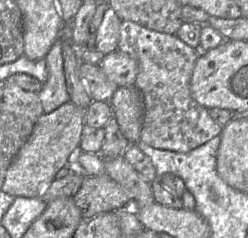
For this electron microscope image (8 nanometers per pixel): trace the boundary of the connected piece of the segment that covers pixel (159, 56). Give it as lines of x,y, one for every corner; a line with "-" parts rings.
122,21
117,50
127,53
138,62
139,69
134,85
140,90
144,102
140,134
143,143
157,149
188,152
220,135
223,126
210,117
206,107
193,99
189,89
195,62
202,52
199,48
188,46
174,34
151,30
132,21

